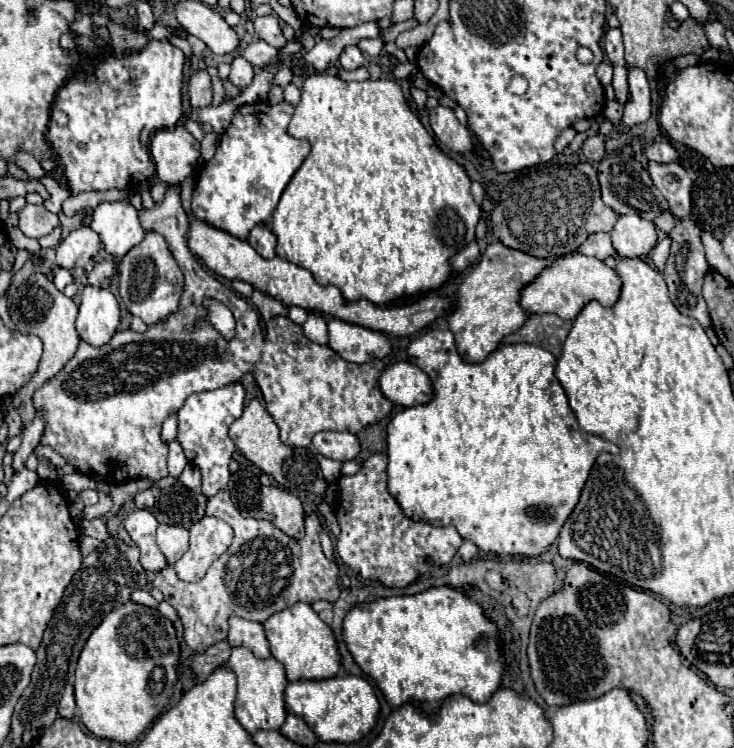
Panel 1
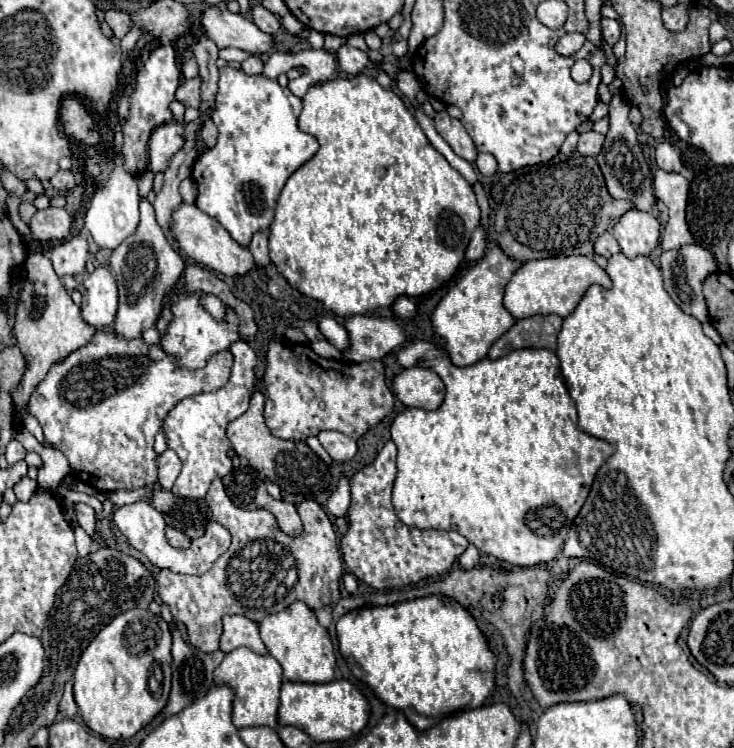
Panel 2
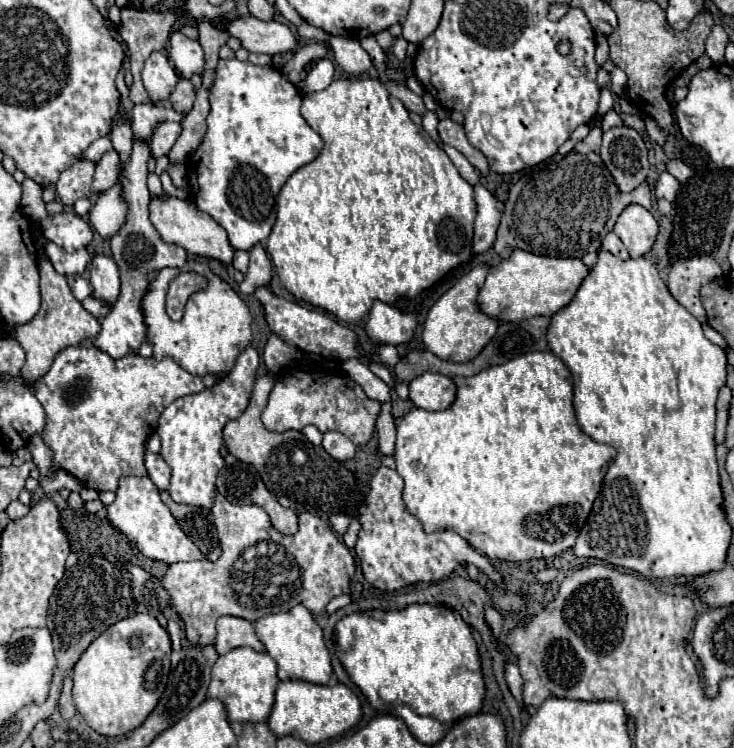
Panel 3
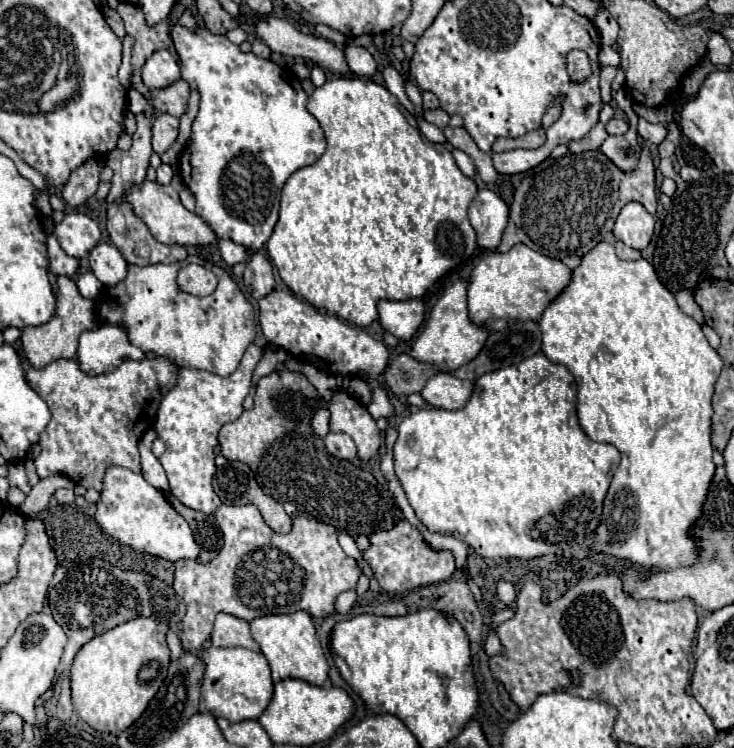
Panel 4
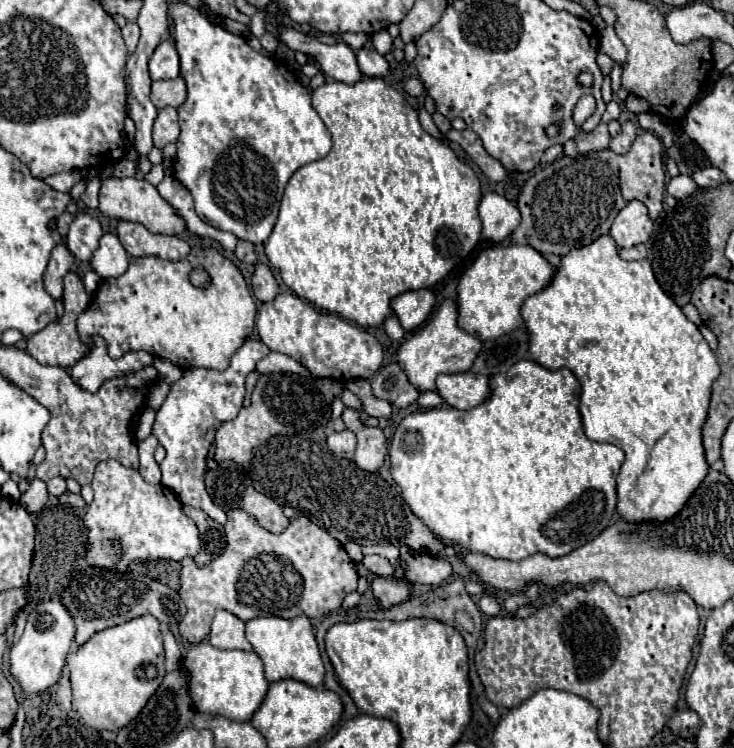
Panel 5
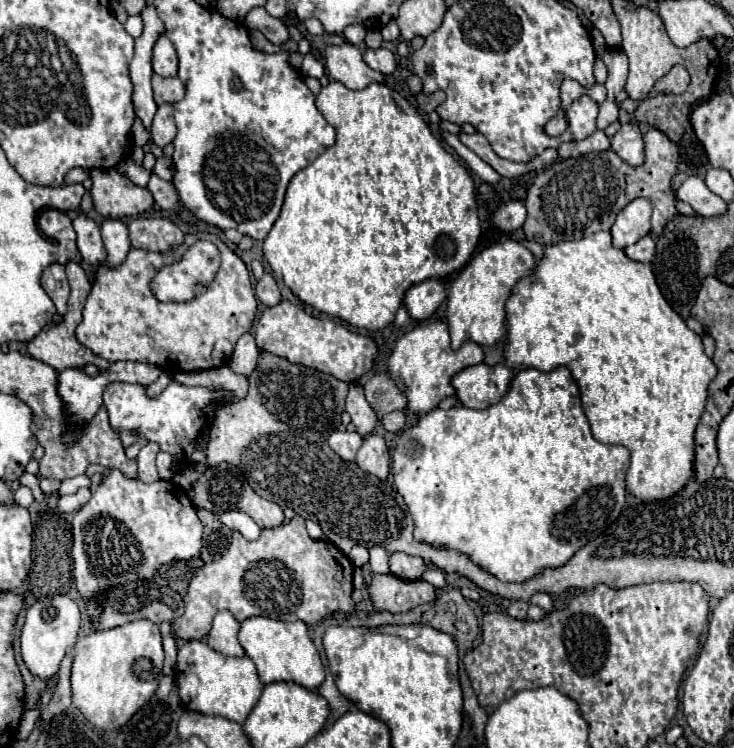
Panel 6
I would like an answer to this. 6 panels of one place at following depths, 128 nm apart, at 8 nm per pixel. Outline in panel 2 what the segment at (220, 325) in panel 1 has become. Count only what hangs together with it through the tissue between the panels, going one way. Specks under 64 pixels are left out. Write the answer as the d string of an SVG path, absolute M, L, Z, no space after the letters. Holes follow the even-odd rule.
M202 294L202 298L200 298L200 304L202 304L202 308L208 312L208 314L212 314L216 320L224 320L226 318L226 304L218 298L218 296L214 296L214 294ZM244 340L234 342L230 346L230 352L234 354L234 370L228 384L216 392L196 394L178 402L164 420L168 446L182 460L182 472L172 486L172 492L180 498L204 498L212 480L224 478L232 470L232 460L228 456L230 440L226 438L226 426L248 410L250 394L254 388L256 354Z

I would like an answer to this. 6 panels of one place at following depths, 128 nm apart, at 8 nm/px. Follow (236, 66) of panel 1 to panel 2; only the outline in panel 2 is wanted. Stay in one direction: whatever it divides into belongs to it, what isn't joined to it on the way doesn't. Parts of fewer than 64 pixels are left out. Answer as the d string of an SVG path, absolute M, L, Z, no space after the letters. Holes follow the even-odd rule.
M250 56L250 58L244 60L242 66L240 66L240 70L242 70L244 74L250 74L250 76L262 72L262 68L264 68L264 64L262 64L262 60L260 60L258 56Z

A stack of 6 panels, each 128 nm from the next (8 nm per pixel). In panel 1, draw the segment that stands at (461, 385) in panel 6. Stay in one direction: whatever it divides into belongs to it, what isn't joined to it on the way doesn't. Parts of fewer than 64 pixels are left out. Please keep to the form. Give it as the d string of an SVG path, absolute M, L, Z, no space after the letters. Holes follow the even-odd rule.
M396 362L386 368L378 384L380 392L398 406L418 406L432 398L432 384L428 376L410 362Z

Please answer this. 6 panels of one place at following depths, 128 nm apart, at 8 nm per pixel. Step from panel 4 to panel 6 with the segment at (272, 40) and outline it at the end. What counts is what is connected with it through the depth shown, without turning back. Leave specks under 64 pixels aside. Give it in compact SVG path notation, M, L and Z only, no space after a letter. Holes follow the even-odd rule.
M344 42L342 46L326 46L324 62L328 76L342 82L350 90L360 90L372 82L386 80L384 74L368 68L362 60L362 52L348 42Z

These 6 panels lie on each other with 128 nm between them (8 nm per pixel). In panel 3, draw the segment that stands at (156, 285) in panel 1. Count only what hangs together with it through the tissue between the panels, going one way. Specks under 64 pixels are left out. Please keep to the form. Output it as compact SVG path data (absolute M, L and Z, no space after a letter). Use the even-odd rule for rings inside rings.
M134 142L130 160L126 164L126 176L122 178L124 194L126 194L126 200L130 202L130 216L128 216L128 224L124 224L120 234L116 234L112 238L112 258L118 264L122 288L120 288L120 296L118 296L116 304L112 306L110 314L106 318L102 318L102 330L100 330L98 338L94 340L94 346L108 352L112 358L120 358L120 356L136 352L140 342L146 338L148 328L144 322L142 300L144 300L146 292L150 290L150 284L158 276L158 272L162 268L182 268L186 264L186 250L176 244L164 242L160 238L158 230L154 228L154 224L150 222L150 210L148 210L150 194L146 188L148 158L150 158L148 142ZM120 258L126 258L126 260L120 260Z

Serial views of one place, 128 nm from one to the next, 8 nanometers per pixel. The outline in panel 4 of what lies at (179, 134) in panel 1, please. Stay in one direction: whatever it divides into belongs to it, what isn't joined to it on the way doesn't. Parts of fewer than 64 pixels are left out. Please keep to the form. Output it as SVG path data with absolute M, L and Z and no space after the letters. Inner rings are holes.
M158 114L152 120L152 148L156 154L164 154L178 136L178 118L168 114Z

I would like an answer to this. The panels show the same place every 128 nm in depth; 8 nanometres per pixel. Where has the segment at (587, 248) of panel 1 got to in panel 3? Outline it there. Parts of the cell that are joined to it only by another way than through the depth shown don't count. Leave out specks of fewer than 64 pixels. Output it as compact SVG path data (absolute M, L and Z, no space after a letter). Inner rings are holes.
M608 232L608 234L606 234L606 238L602 240L602 250L608 250L608 252L612 252L614 256L618 256L618 258L622 258L622 260L628 258L628 252L626 252L622 240L620 240L614 232Z

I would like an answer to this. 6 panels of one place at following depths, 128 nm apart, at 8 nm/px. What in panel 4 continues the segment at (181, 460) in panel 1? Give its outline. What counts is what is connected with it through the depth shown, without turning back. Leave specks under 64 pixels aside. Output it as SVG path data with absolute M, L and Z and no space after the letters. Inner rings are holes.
M148 430L140 440L140 458L142 458L142 476L160 492L168 492L168 478L160 460L152 454L152 440L156 438L154 430Z

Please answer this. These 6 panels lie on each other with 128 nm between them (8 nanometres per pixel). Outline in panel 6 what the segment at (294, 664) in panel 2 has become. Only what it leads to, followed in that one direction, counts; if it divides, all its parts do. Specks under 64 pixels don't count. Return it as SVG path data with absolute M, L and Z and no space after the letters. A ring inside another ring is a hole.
M264 616L248 618L242 622L238 638L246 654L254 660L262 684L284 680L284 682L296 682L308 690L316 690L324 682L324 666L322 666L320 654L314 642L310 640L308 626L302 620L282 622L282 620L272 620Z

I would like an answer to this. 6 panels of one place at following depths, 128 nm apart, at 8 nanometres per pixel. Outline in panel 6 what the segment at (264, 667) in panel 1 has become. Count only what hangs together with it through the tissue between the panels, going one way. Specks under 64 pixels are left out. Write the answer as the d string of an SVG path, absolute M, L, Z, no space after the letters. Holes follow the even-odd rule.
M202 640L186 642L178 650L176 682L180 688L180 698L188 710L208 716L224 716L240 724L246 722L264 688L262 682L258 680L256 666L248 656L240 656L240 658L224 656L212 650Z

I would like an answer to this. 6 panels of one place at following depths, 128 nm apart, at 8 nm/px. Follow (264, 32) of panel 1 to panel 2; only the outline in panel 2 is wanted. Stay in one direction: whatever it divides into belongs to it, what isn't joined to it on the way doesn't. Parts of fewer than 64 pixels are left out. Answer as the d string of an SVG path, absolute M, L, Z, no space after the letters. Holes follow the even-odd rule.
M260 4L252 8L252 20L254 20L254 24L256 24L262 32L266 32L266 34L270 34L270 36L276 36L278 30L280 30L280 20L278 20L272 12L268 12L266 8L262 8Z

